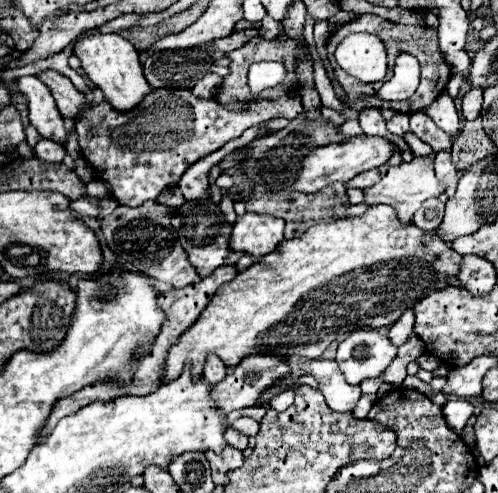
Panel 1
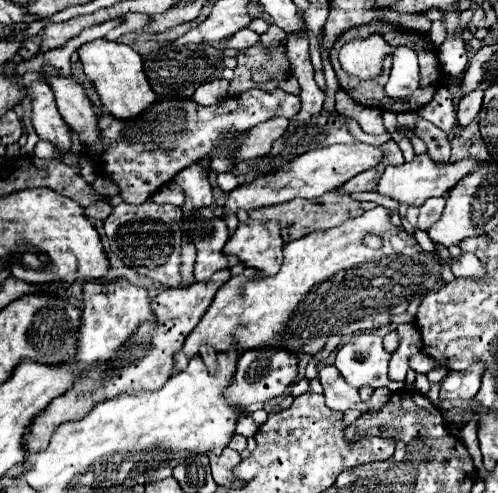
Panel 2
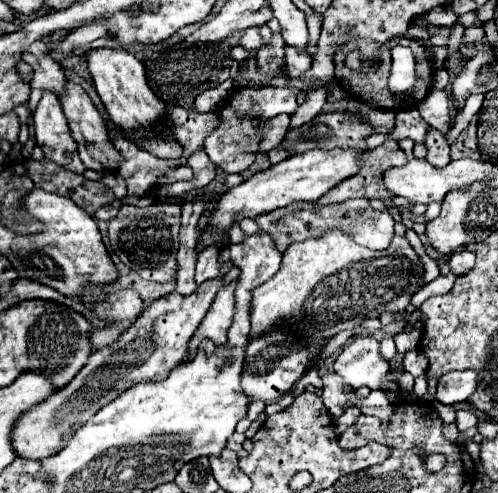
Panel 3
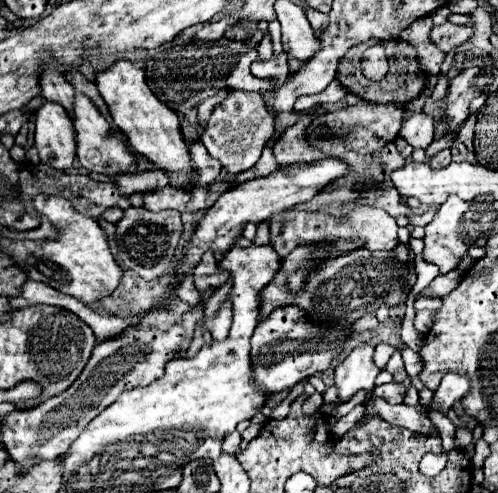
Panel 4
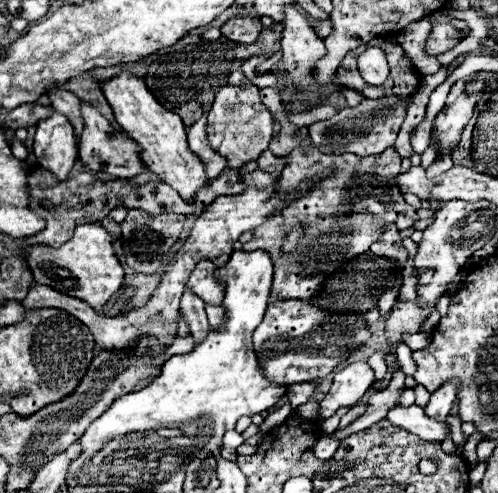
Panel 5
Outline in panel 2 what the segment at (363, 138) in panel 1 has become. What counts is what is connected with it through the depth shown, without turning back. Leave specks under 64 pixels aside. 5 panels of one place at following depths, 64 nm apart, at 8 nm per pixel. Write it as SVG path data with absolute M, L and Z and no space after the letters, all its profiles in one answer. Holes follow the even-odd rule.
M356 142L350 146L336 144L336 146L308 150L302 156L298 156L296 160L292 160L292 164L288 164L288 168L280 168L268 176L256 178L252 184L242 184L242 186L234 188L228 194L224 208L226 208L226 212L236 214L240 208L250 212L254 208L288 202L292 198L318 198L324 192L342 186L356 174L360 174L368 168L376 168L382 162L382 158L384 158L384 152L380 146L370 146L370 144L362 144L362 142Z

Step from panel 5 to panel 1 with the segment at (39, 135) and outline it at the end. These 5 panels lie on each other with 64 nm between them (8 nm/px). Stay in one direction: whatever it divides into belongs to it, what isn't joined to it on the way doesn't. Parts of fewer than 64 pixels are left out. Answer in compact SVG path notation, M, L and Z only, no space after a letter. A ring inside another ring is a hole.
M22 76L18 78L18 92L28 100L28 118L40 136L64 144L66 136L62 114L58 112L46 84L42 84L36 76Z

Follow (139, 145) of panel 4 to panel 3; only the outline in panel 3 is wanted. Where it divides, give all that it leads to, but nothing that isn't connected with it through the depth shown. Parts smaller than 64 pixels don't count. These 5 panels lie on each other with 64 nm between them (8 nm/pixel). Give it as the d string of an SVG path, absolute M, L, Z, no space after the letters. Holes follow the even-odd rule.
M122 48L88 50L86 62L88 62L88 72L96 84L96 92L102 98L112 122L120 128L128 128L128 132L132 132L132 138L140 140L140 144L144 144L144 148L148 148L154 156L164 156L164 158L180 156L180 144L172 144L172 140L168 140L168 144L164 144L164 140L148 140L148 124L152 124L152 120L156 120L156 116L164 112L164 102L150 90L142 62L134 54Z

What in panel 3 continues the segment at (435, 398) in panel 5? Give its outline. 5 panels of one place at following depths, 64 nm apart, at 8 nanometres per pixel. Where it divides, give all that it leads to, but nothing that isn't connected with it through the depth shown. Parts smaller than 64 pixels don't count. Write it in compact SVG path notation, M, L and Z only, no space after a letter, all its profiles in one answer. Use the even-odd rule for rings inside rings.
M466 370L466 372L450 372L444 374L438 382L438 392L436 400L442 404L454 404L468 400L476 392L476 370Z

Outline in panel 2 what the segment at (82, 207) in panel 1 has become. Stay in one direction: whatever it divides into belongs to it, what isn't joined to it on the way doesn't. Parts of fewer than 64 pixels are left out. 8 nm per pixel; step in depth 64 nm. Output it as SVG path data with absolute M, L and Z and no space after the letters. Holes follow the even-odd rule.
M104 200L94 202L94 204L90 204L88 208L84 208L84 214L86 214L86 216L98 218L98 220L104 220L110 212L112 212L112 206L110 206L108 202L104 202Z

